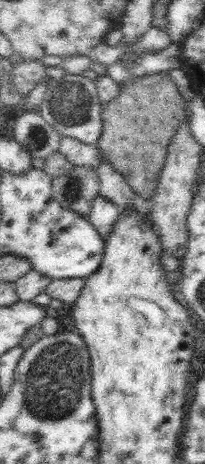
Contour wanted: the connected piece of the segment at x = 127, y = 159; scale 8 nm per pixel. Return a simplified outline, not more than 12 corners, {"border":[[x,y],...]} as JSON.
{"border":[[169,76],[122,82],[97,146],[152,199],[170,140],[189,122]]}

